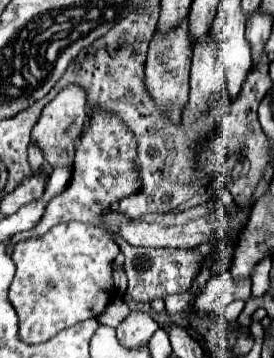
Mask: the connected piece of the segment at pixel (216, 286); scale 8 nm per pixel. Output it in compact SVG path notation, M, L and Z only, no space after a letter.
M227 272L211 278L203 292L195 298L195 312L213 314L233 300L247 300L251 296L251 282L235 282Z

